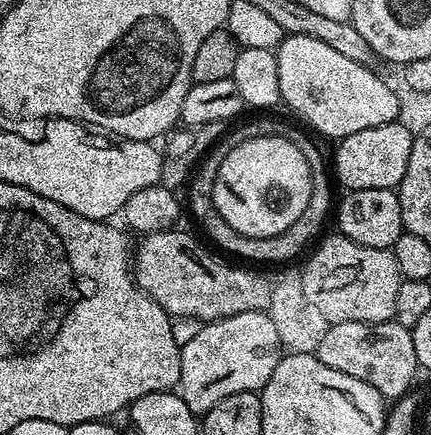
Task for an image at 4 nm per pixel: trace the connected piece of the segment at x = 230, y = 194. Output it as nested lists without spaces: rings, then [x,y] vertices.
[[[253,137],[228,151],[224,155],[224,163],[220,163],[220,171],[216,171],[216,183],[212,187],[214,211],[219,213],[240,235],[249,237],[275,237],[300,215],[304,215],[304,207],[308,207],[308,195],[312,195],[312,175],[308,171],[308,159],[297,149],[296,143],[288,143],[286,137]]]

